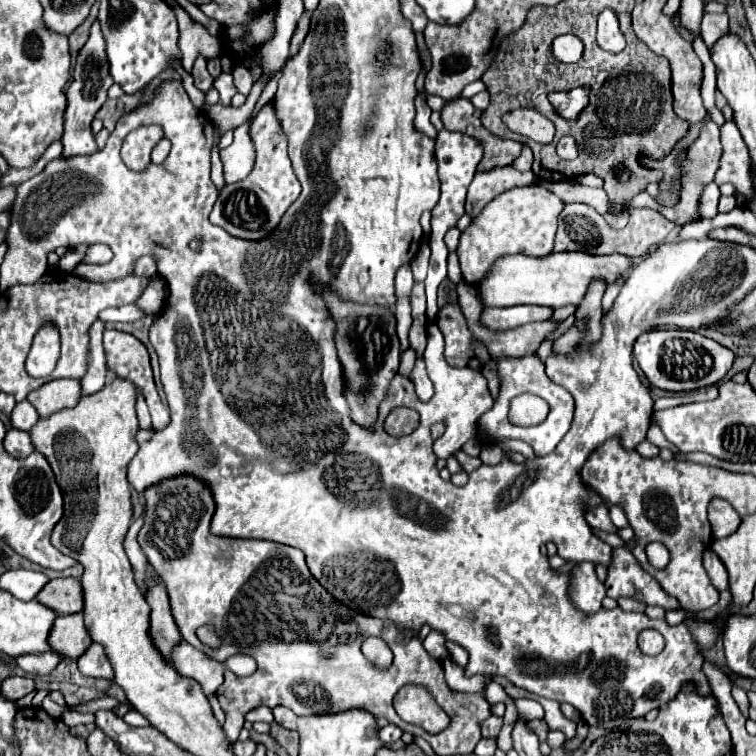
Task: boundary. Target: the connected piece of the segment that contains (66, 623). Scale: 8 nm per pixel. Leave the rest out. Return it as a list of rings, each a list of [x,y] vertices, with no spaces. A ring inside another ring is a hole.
[[[81,613],[57,617],[49,633],[49,647],[55,653],[61,653],[63,657],[69,657],[69,659],[77,659],[79,655],[83,655],[91,643],[93,641],[83,627]]]

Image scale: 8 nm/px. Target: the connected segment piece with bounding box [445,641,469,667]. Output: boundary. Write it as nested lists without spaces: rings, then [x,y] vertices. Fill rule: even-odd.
[[[445,641],[445,647],[449,651],[449,657],[459,665],[459,667],[465,667],[467,661],[469,661],[469,655],[465,653],[465,649],[461,649],[461,645],[453,643],[453,641]]]

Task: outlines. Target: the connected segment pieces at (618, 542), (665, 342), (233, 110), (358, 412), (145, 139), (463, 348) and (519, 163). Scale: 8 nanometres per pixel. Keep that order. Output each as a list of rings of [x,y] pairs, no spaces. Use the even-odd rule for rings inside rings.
[[[593,527],[592,529],[593,529],[593,533],[601,537],[601,539],[603,539],[603,541],[609,544],[612,548],[625,545],[625,542],[619,537],[617,533],[607,533],[599,529],[595,529]]]
[[[653,329],[637,337],[635,359],[651,385],[665,391],[693,391],[725,377],[733,365],[733,351],[691,329]]]
[[[263,73],[263,75],[259,77],[259,81],[253,83],[251,93],[249,93],[247,101],[245,101],[241,107],[223,107],[221,103],[213,105],[213,107],[209,109],[209,121],[211,121],[211,123],[217,123],[217,125],[221,127],[221,133],[225,133],[225,131],[231,129],[231,127],[233,127],[233,129],[239,127],[243,121],[247,121],[247,117],[249,117],[251,111],[255,109],[255,103],[259,101],[259,95],[263,93],[263,89],[265,89],[265,85],[269,83],[269,79],[271,79],[271,75],[269,75],[269,73]]]
[[[331,291],[323,293],[333,319],[337,321],[337,351],[339,361],[345,369],[347,379],[347,399],[351,407],[351,417],[359,425],[373,425],[377,419],[377,407],[383,399],[383,393],[399,369],[399,339],[395,333],[395,317],[393,309],[387,307],[371,307],[359,303],[341,303],[333,297]]]
[[[158,125],[140,126],[133,129],[121,147],[121,157],[125,165],[133,171],[143,171],[149,165],[152,149],[163,138],[163,130]]]
[[[445,305],[439,309],[437,325],[445,337],[445,359],[453,367],[465,367],[469,359],[473,357],[471,341],[473,335],[467,331],[465,317],[459,309],[459,305]]]
[[[523,145],[521,151],[523,151],[523,153],[519,155],[519,159],[517,159],[511,167],[517,169],[517,171],[531,171],[531,165],[533,165],[533,153],[531,153],[531,149],[529,149],[527,145]]]

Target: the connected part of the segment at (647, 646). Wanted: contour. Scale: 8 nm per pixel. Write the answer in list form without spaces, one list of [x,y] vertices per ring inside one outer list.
[[[645,629],[639,633],[639,649],[645,655],[659,655],[665,645],[664,638],[657,629]]]

